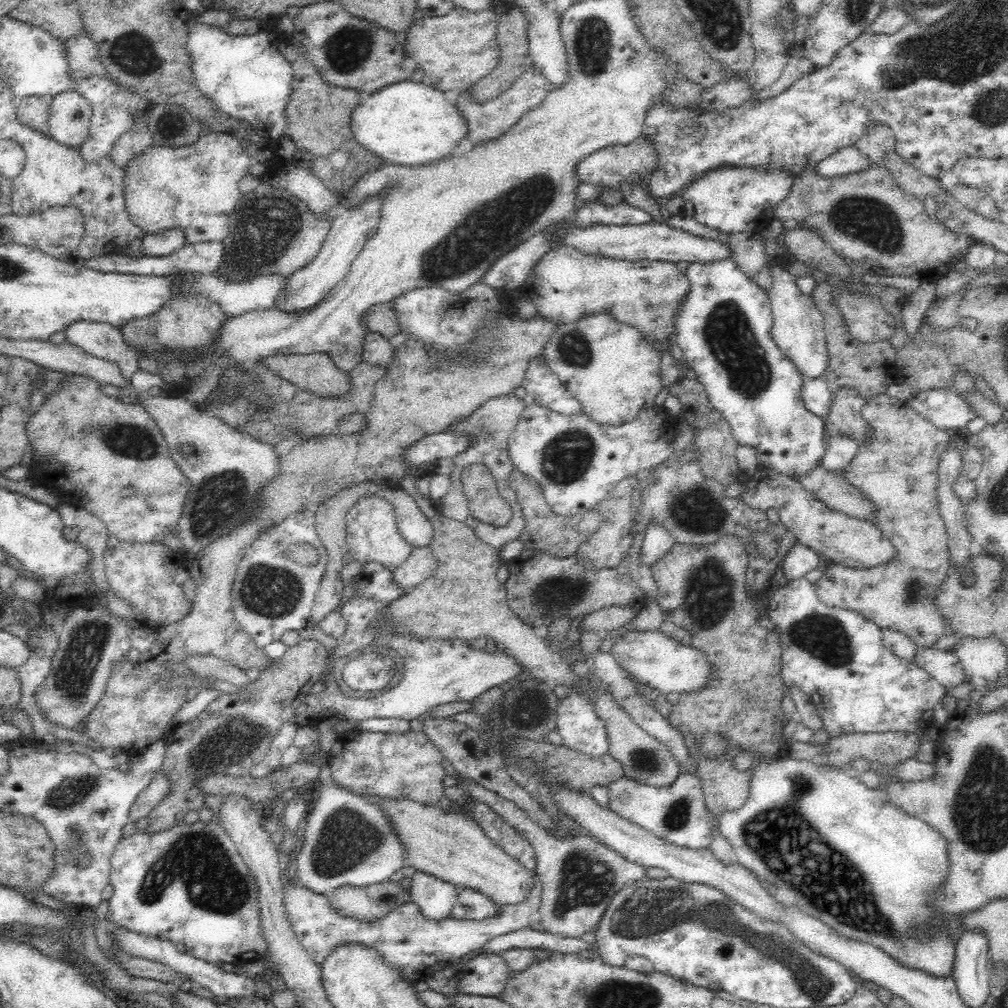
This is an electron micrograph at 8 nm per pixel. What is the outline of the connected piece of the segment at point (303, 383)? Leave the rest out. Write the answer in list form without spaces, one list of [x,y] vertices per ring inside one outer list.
[[[326,353],[275,354],[260,358],[260,363],[316,396],[346,396],[350,388],[348,373],[336,368]]]

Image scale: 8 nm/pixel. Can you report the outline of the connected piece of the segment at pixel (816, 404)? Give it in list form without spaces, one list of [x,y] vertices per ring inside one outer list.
[[[825,377],[804,380],[798,392],[804,407],[808,412],[819,417],[826,417],[830,410],[833,388],[828,384]]]

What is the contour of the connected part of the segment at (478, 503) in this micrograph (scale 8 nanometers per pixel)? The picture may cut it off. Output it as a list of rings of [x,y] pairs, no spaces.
[[[472,464],[461,481],[472,517],[492,527],[504,527],[513,516],[512,508],[500,497],[492,474],[484,465]]]

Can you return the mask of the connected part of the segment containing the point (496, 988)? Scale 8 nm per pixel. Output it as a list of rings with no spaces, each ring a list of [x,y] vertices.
[[[482,953],[464,963],[460,993],[494,997],[503,992],[510,972],[502,956]]]

